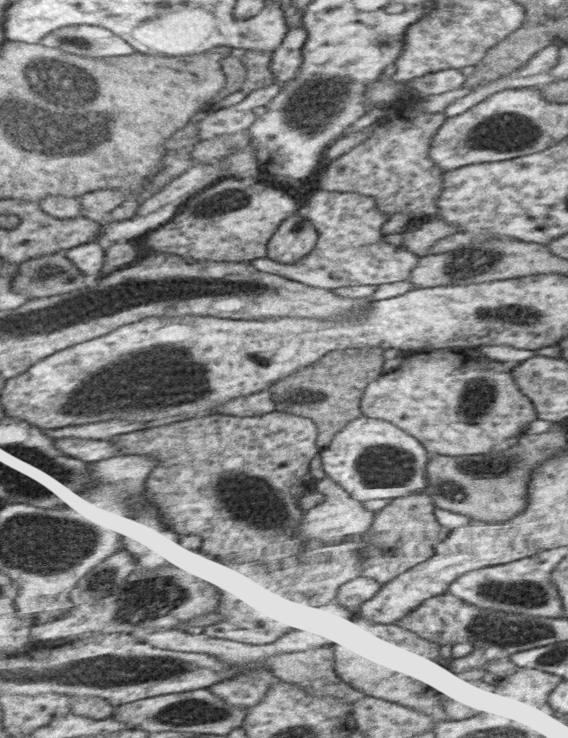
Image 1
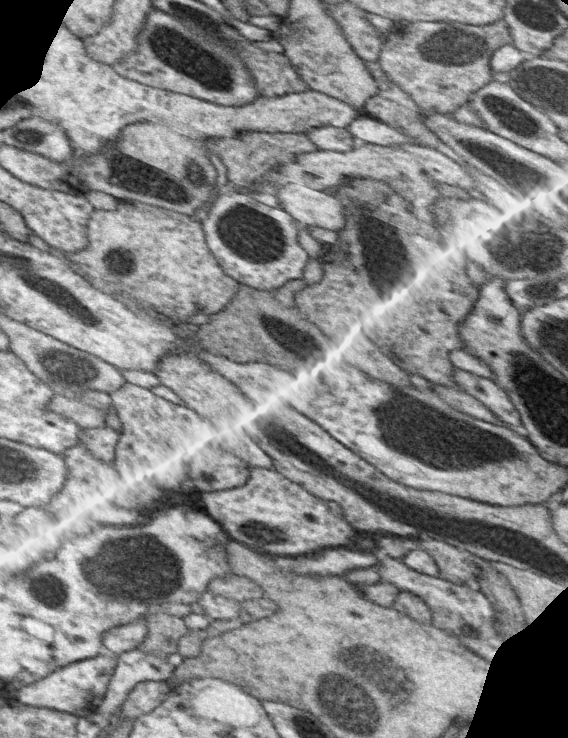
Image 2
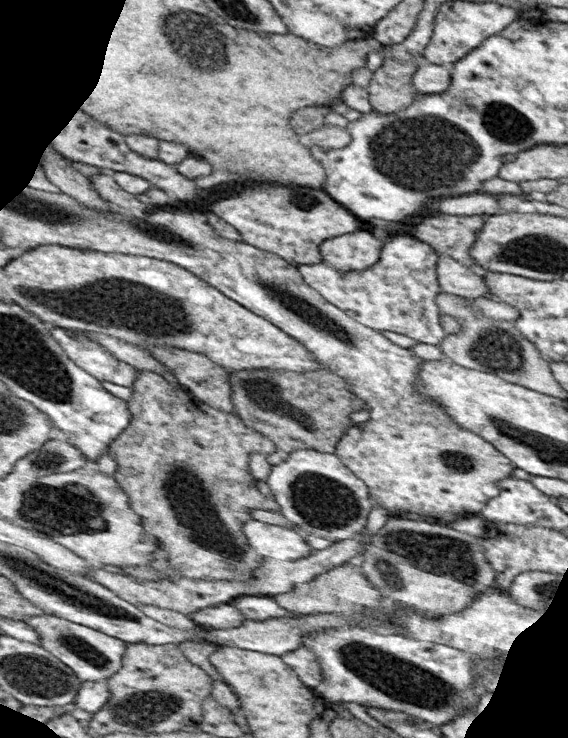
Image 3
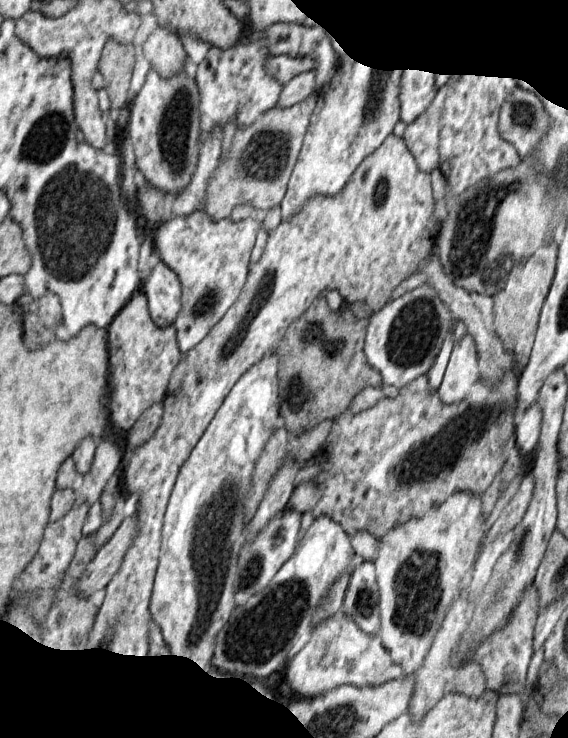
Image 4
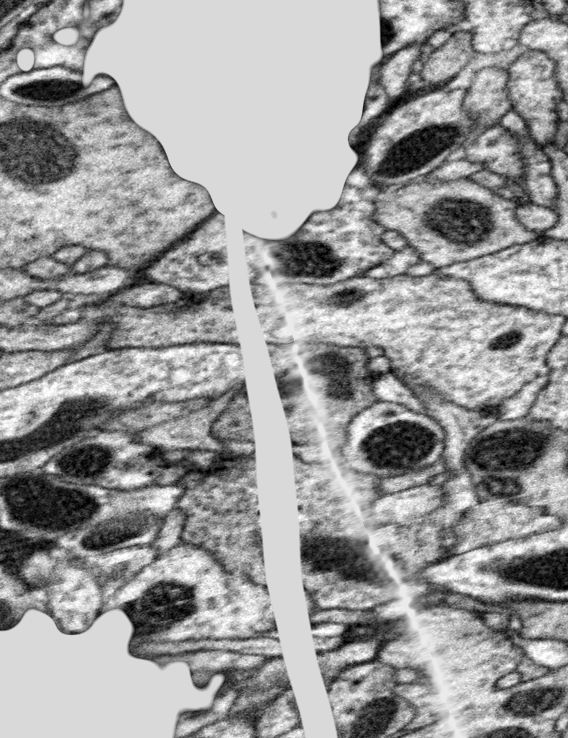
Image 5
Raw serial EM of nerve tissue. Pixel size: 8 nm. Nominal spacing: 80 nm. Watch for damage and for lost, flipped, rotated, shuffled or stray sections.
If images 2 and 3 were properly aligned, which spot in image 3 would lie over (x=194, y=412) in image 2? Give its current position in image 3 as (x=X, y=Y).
(x=364, y=323)

